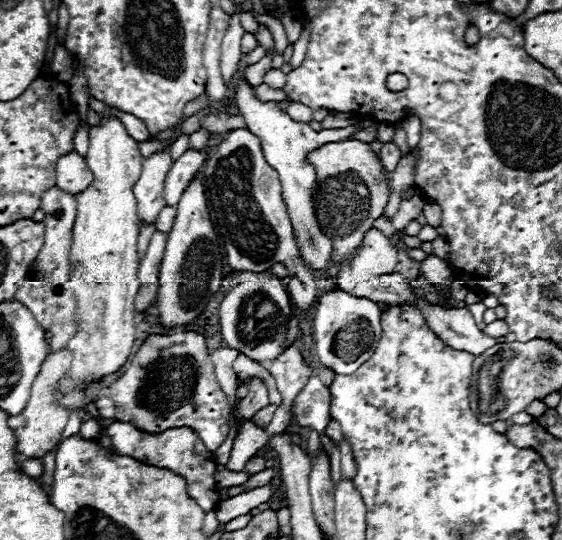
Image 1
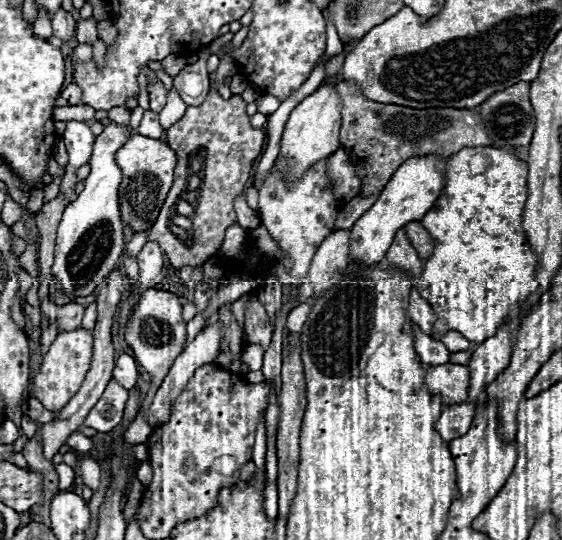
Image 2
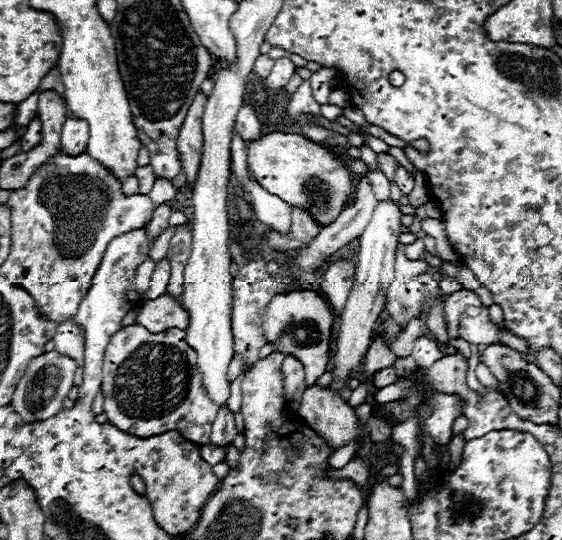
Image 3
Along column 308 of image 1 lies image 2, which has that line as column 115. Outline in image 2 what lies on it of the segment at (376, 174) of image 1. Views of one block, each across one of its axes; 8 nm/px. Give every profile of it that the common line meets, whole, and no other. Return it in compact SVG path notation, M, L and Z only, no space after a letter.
M132 134L130 140L116 152L114 160L122 170L122 184L118 192L122 224L130 226L132 232L148 232L156 222L160 208L166 200L166 194L172 186L172 174L178 162L176 154L162 140Z

